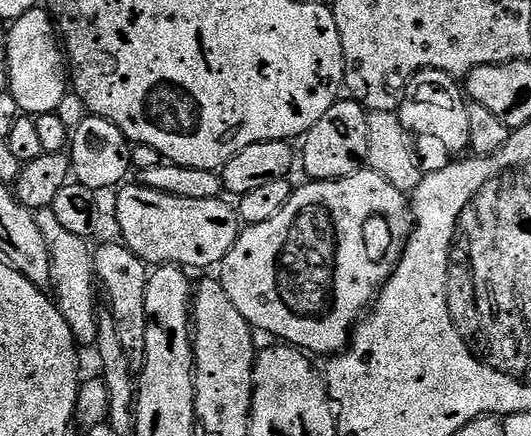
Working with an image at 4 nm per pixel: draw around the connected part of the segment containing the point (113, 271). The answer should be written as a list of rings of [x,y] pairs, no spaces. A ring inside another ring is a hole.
[[[122,241],[107,242],[94,251],[94,277],[101,283],[101,290],[107,293],[111,301],[109,313],[117,328],[117,340],[125,348],[125,356],[133,364],[142,363],[145,356],[145,332],[147,331],[147,313],[145,312],[145,290],[149,277],[148,267]]]

